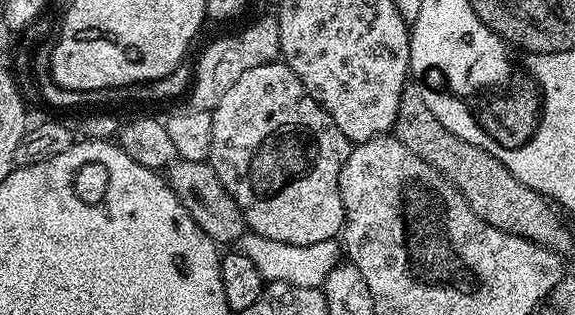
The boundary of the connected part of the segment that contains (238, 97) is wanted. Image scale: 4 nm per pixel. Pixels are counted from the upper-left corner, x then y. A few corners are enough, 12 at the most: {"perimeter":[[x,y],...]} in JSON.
{"perimeter":[[286,62],[211,111],[250,233],[340,237],[341,128]]}

